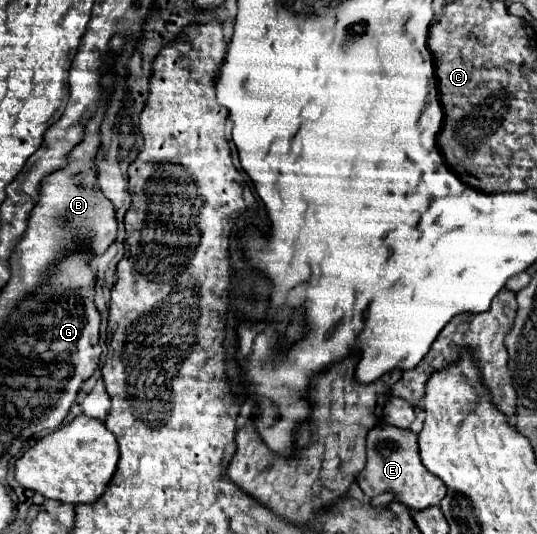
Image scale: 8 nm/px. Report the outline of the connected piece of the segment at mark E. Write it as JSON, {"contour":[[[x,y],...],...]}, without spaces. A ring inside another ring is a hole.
{"contour":[[[386,422],[376,424],[366,438],[366,456],[368,456],[366,466],[356,476],[356,482],[366,496],[374,498],[382,492],[394,492],[398,502],[416,510],[438,506],[440,500],[446,496],[446,484],[442,484],[442,480],[430,474],[420,462],[418,438],[412,430],[394,428],[392,424]]]}

